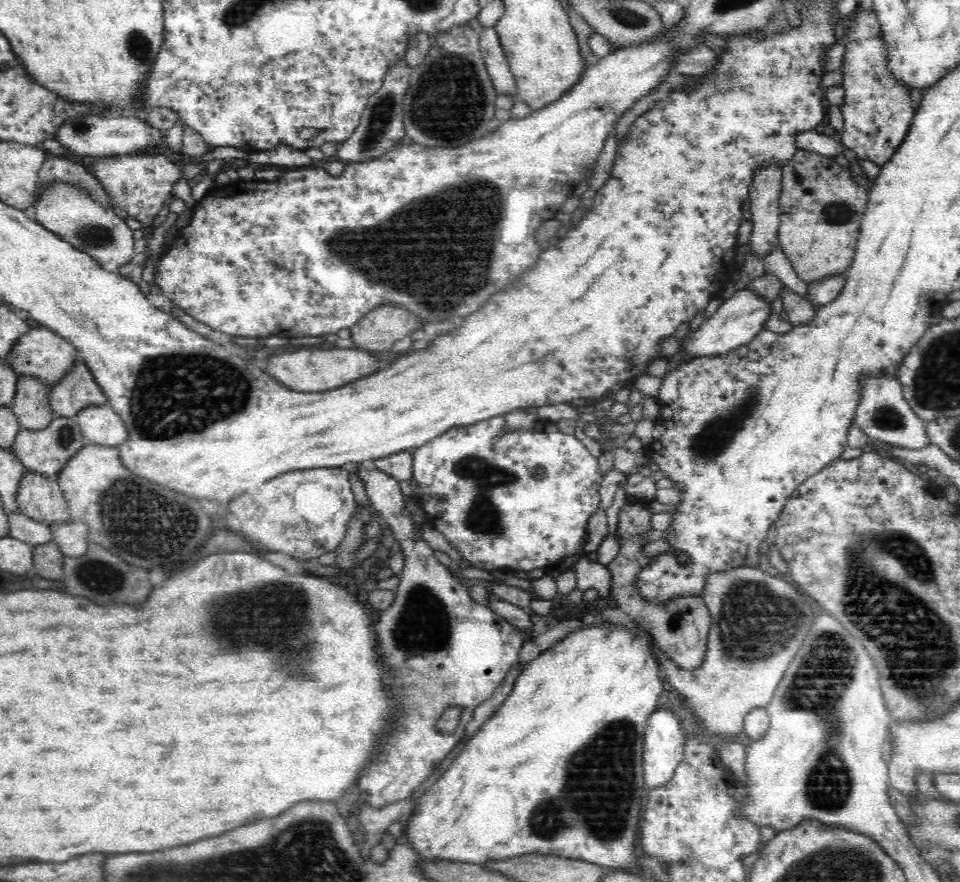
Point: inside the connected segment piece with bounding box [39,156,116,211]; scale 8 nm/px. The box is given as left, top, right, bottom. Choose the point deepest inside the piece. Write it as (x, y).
(54, 169)

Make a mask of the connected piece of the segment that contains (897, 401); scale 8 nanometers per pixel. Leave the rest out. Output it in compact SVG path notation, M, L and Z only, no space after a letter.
M868 375L860 387L854 423L868 436L896 448L920 450L930 446L925 435L926 422L918 417L904 398L901 382L897 377L872 377Z

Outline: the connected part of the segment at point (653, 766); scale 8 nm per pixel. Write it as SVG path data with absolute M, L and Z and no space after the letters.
M658 708L647 720L643 739L643 779L649 792L666 784L674 774L675 768L683 759L686 735L682 731L680 720L668 708Z

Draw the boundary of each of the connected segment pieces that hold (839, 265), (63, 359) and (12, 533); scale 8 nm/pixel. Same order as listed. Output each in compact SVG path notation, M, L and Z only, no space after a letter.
M798 148L794 158L782 168L782 196L780 208L779 247L793 266L793 271L807 283L819 281L830 275L846 272L856 254L862 216L867 211L868 190L856 183L848 166L838 164L833 158Z
M40 326L29 330L26 335L16 340L7 361L16 376L32 376L42 384L52 387L59 380L66 378L68 372L79 362L79 356L76 355L76 347L72 343L47 327Z
M18 511L15 514L7 515L7 517L9 536L13 539L28 543L33 548L52 542L52 533L48 524L29 519Z

